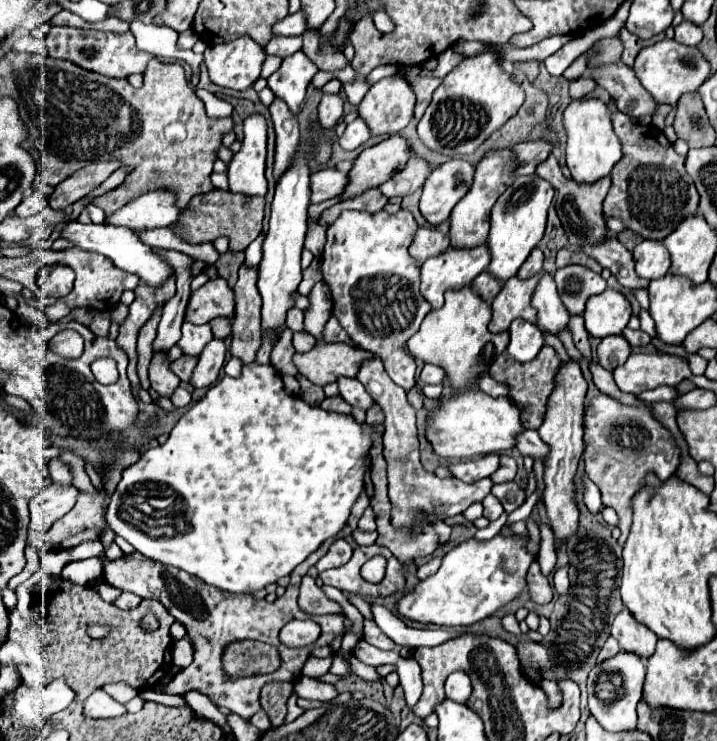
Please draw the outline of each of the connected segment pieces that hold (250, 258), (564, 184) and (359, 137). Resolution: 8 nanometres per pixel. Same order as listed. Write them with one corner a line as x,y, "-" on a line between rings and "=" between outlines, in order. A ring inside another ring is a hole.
260,234
246,250
244,250
244,254
246,254
246,264
248,266
256,266
258,262
260,262
260,258
262,258
262,244
264,244
264,234
=
550,154
544,162
540,162
540,166
536,168
536,174
540,178
544,178
546,182
550,182
556,188
556,210
560,216
560,222
568,234
570,246
572,250
578,250
580,246
586,244
594,244
600,242
600,238
606,236
606,224
604,224
604,216
602,216
602,200
610,188
610,178
600,178
600,182
594,182
592,186
576,186
574,180
564,178
558,158
554,154
=
358,116
354,122
350,122
350,124
346,126
344,136
340,138
340,146
342,146
344,150
354,150
354,148
358,148
360,144
364,144
370,136
372,136
372,134
370,134
370,130
368,130
368,124

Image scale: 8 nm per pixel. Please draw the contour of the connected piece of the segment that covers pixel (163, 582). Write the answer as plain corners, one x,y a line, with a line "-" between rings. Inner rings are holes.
134,552
130,556
122,556
116,562
108,562
104,558
104,580
124,592
134,592
142,598
156,598
160,600
170,614
182,622
188,630
188,636
194,644
194,662
184,668
180,674
176,674
172,680
163,688
156,688
155,691
166,694
184,694
190,690
198,690
202,694
206,694
218,708
228,708
232,712
236,712
238,716
242,716
244,720
250,720
258,710
262,710
260,706
260,688
268,682
294,682
300,676
300,670
304,666
304,662
308,660
308,656
312,654
312,650
316,646
330,646
340,632
344,632
344,614
326,614
326,616
308,616
306,612
302,612
296,604
298,598
298,586
300,586
300,578
302,574
298,574
298,570
294,570
290,574
290,584
286,588
286,594
282,594
276,602
266,602
266,600
256,600
252,598
252,594
228,594
228,592
220,592
214,586
208,586
206,582
198,580
196,576
186,574
184,570
178,570
174,566
166,566
162,562
154,562
150,558
144,558
140,552
-
292,618
310,618
314,622
318,622
321,627
321,634
308,648
286,648
284,644
280,644
278,640
278,632
282,630
282,626
286,626
-
234,640
264,640
272,646
278,648
280,658
282,658
282,666
278,668
278,672
274,674
266,674
266,676
256,676
256,678
238,678
238,680
230,680
226,678
226,674
220,668
220,656
226,644
234,642

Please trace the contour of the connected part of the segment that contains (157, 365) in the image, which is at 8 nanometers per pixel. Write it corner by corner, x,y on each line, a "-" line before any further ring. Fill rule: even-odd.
168,352
154,354
154,358
150,362
150,370
148,370
148,378
150,378
152,388
164,396
170,396
176,390
176,386
180,384
180,378
176,378
172,374
170,364
172,362
168,360

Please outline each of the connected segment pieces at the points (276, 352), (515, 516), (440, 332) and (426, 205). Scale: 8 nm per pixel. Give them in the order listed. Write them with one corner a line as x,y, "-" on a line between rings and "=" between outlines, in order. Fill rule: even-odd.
284,328
280,342
274,346
270,355
270,363
280,374
290,374
290,376
298,376
298,370
294,368
292,362
292,354
294,354
294,346
292,346
292,330
=
535,491
531,496
526,499
526,501
520,507
516,508
508,515
508,519
503,526
501,533
505,536
510,535
512,531
510,530
509,526
517,521
526,520
538,501
539,497
537,495
537,492
=
470,286
462,290
450,290
446,294
444,306
440,310
432,310
424,318
420,330
408,340
408,350
414,358
444,368
452,388
464,390
474,380
478,380
480,374
486,374
492,362
496,362
496,358
508,346
508,332
492,334
488,332
488,322
490,322
490,304
482,302
482,298
474,294
=
462,158
440,164
424,182
420,212
432,224
438,226
448,220
452,208
466,196
472,186
474,166

